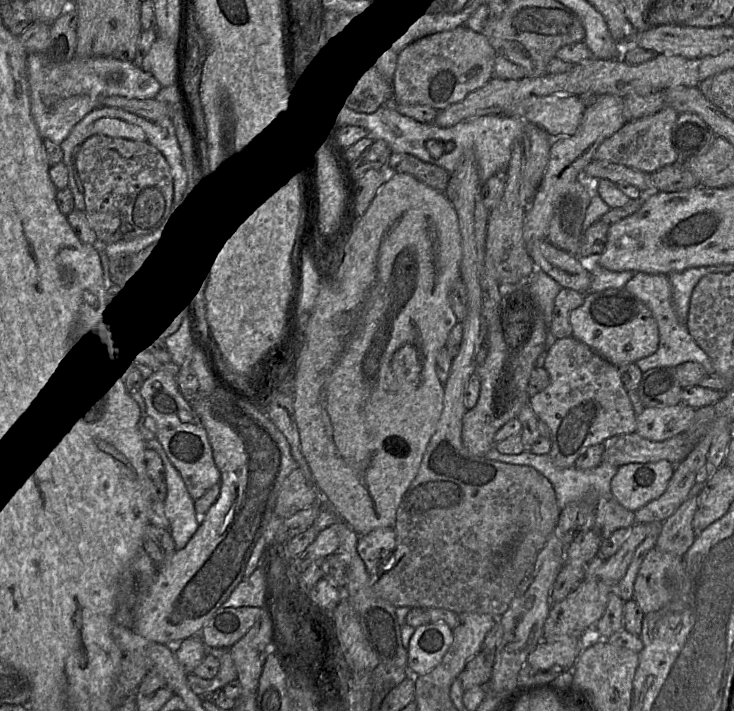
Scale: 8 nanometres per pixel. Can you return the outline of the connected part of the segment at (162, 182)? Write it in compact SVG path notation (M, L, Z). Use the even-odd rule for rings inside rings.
M94 134L75 148L75 169L84 188L85 214L96 233L98 247L118 241L153 242L165 234L174 216L176 187L168 162L153 145Z

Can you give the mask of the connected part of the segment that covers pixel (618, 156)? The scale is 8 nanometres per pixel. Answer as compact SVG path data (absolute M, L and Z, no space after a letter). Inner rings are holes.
M666 105L655 114L627 121L598 146L593 160L621 164L644 173L653 173L678 162L677 153L671 142L671 130L678 116L679 113L674 108Z

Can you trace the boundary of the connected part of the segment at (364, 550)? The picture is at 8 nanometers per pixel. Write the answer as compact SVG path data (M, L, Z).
M394 527L377 528L365 535L359 535L357 549L369 574L379 574L382 564L389 560L396 550Z

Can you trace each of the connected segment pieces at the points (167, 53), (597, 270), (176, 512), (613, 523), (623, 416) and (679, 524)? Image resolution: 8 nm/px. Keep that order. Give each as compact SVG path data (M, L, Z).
M157 36L141 66L145 72L151 73L162 87L173 84L176 86L178 83L175 45L176 41L167 41Z
M599 255L579 257L581 265L591 275L590 290L593 292L603 291L609 288L625 288L627 282L634 276L631 271L611 271L602 267L598 262Z
M157 439L146 441L146 448L158 453L165 467L167 496L164 501L165 515L170 523L170 533L174 539L176 551L185 548L198 530L203 517L198 516L195 506L180 473L168 459Z
M612 493L599 499L593 529L601 540L608 538L617 529L631 528L634 524L634 512L620 505Z
M572 335L568 337L556 339L547 352L547 356L545 358L543 367L547 370L549 374L550 383L544 390L529 398L529 405L534 411L534 413L536 414L537 418L545 422L550 429L549 438L551 439L551 450L549 452L549 456L552 462L557 467L560 468L574 467L576 459L590 446L596 444L603 444L603 442L606 439L615 435L629 434L636 432L636 424L637 424L636 415L634 413L632 403L630 402L630 399L628 397L628 391L625 389L622 383L618 367L607 361L604 357L602 357L598 353L596 353L588 345L576 339Z
M697 496L682 503L663 524L656 547L661 551L683 557L696 539L693 518Z

